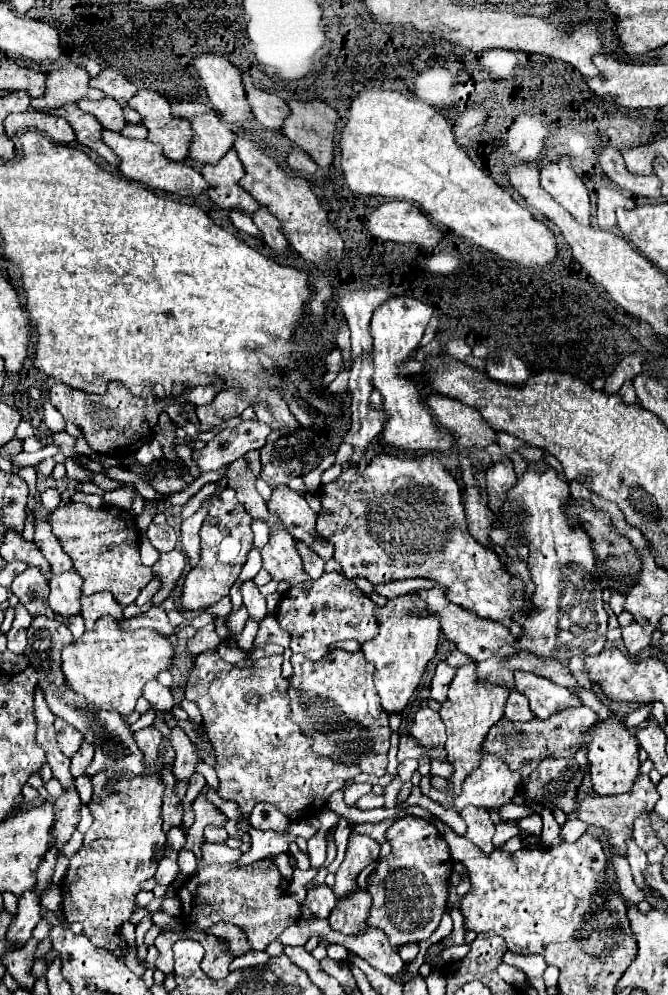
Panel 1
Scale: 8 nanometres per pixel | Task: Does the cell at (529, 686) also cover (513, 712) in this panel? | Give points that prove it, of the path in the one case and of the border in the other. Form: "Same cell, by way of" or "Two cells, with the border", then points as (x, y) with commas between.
Two cells, with the border (515, 689), (528, 699), (530, 710), (532, 711), (532, 714), (534, 714), (535, 717)

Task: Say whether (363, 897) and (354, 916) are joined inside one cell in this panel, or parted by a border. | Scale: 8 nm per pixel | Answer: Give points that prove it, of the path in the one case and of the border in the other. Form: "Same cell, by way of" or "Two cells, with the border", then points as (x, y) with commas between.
Same cell, by way of (360, 913)

